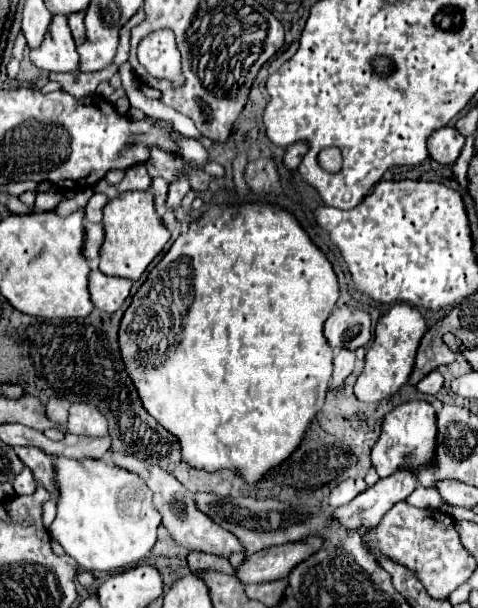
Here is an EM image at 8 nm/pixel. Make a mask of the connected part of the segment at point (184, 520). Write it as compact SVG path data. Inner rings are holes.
M145 464L145 470L143 470L143 474L139 472L139 476L145 480L149 490L153 492L153 506L163 516L163 526L169 530L169 534L173 536L173 540L181 548L207 552L207 554L215 554L215 556L221 556L221 558L229 558L233 552L243 550L243 546L239 544L239 540L231 532L223 530L215 522L211 522L211 518L207 518L203 512L197 510L195 500L193 500L193 492L189 492L169 472L165 472L165 470L157 468L157 466L147 466Z

